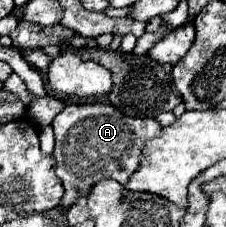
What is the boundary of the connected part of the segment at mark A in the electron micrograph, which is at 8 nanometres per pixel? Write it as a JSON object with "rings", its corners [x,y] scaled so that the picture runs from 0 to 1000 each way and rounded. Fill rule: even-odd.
{"rings":[[[296,458],[235,537],[243,581],[243,767],[270,793],[288,855],[270,881],[279,925],[323,899],[341,863],[394,846],[394,811],[500,784],[553,811],[624,722],[633,652],[668,608],[712,590],[712,546],[686,520],[553,511],[500,458]]]}

